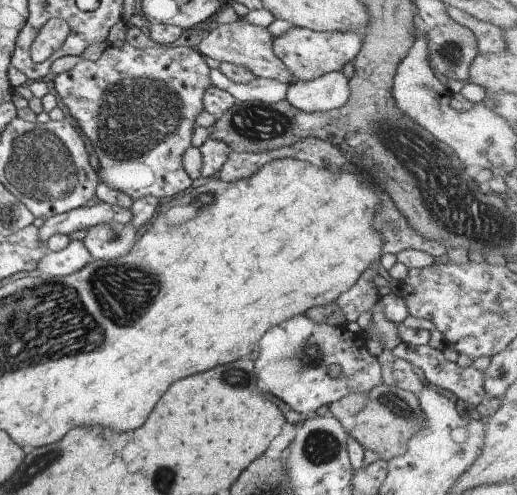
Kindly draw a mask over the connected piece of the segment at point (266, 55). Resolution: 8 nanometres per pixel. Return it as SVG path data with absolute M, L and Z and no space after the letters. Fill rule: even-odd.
M239 18L230 24L220 25L206 33L196 49L204 57L210 56L210 58L220 62L243 66L256 77L276 79L284 84L291 85L294 83L291 70L287 70L287 66L276 56L273 51L273 40L274 36L266 27L254 26L246 19Z

